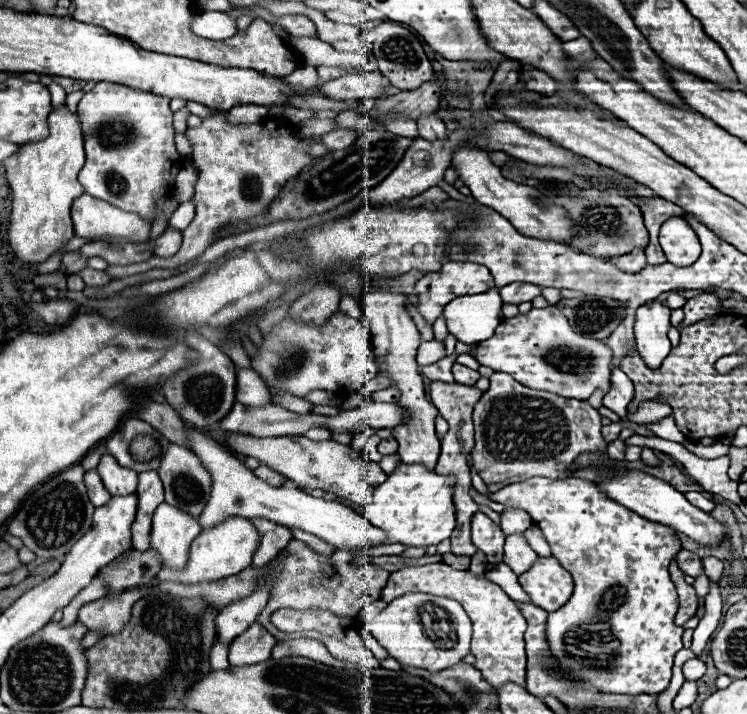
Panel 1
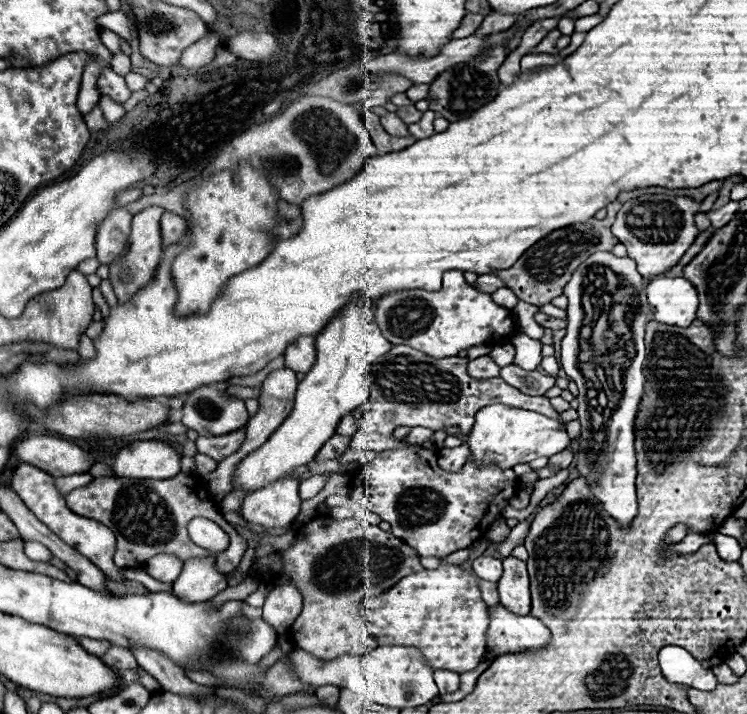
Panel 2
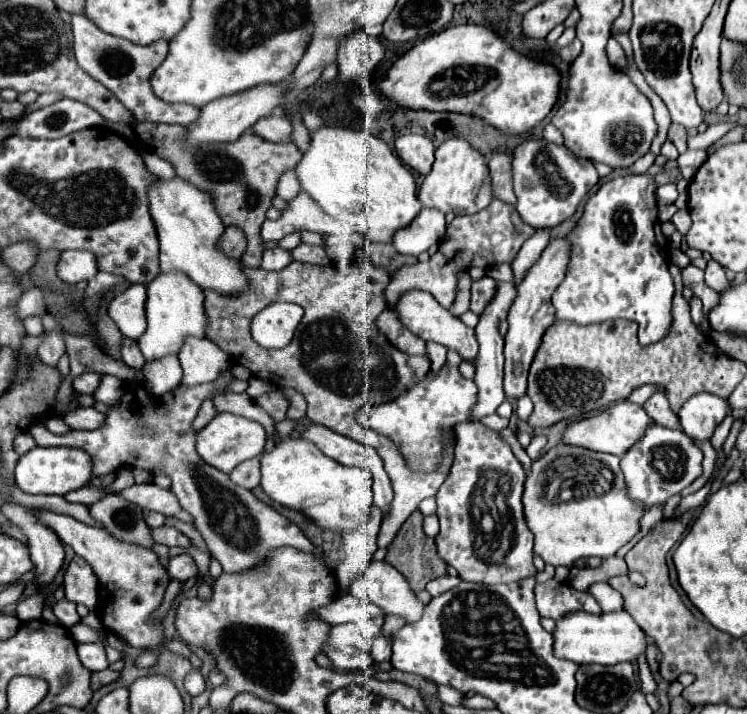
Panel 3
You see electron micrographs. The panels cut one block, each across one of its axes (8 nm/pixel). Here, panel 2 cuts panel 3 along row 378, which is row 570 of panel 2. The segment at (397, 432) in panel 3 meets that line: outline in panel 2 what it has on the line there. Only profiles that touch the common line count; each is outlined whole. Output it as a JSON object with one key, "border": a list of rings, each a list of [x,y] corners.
{"border":[[[442,560],[436,570],[408,574],[382,594],[366,596],[360,602],[360,614],[368,634],[372,634],[378,644],[416,646],[428,666],[464,674],[474,670],[486,654],[490,618],[478,584],[480,578],[464,570],[462,564]]]}

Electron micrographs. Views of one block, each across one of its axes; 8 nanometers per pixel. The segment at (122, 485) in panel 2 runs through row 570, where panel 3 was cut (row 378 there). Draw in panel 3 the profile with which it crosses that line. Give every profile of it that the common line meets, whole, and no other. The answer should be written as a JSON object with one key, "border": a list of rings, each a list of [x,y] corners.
{"border":[[[224,372],[216,382],[208,386],[194,386],[184,390],[184,386],[174,388],[170,394],[174,398],[152,398],[142,386],[130,386],[122,402],[112,406],[106,414],[106,424],[100,430],[72,430],[64,436],[52,434],[44,424],[30,428],[38,446],[68,446],[80,448],[92,458],[92,476],[106,476],[116,472],[120,466],[136,466],[144,470],[162,470],[172,480],[172,492],[178,496],[180,506],[194,518],[196,530],[204,536],[208,550],[222,564],[224,572],[246,572],[260,566],[270,550],[282,546],[294,546],[320,556],[320,550],[310,546],[310,540],[292,524],[288,518],[278,514],[274,508],[260,502],[250,490],[234,486],[228,474],[204,464],[196,454],[190,424],[198,414],[198,408],[206,396],[212,396],[218,388],[230,384],[232,374]]]}

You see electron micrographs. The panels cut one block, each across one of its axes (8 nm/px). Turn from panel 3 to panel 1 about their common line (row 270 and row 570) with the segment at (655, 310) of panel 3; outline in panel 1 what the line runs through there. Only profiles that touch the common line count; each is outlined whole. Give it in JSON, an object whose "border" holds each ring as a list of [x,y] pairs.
{"border":[[[532,476],[508,484],[488,498],[498,504],[504,502],[510,508],[526,510],[548,540],[552,556],[560,560],[574,578],[570,600],[556,612],[550,612],[546,628],[548,644],[552,644],[552,654],[556,654],[560,666],[570,668],[572,678],[588,680],[598,690],[614,694],[660,694],[666,690],[672,678],[674,656],[682,650],[682,628],[674,626],[678,594],[668,572],[670,560],[682,550],[680,542],[674,538],[674,530],[648,522],[608,498],[594,482],[582,478],[550,480],[544,476]]]}

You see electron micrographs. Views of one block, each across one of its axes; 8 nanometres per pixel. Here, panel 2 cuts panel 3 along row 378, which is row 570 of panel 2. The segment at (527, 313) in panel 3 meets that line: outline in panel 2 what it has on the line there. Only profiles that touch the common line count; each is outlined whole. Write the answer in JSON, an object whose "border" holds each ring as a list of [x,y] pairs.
{"border":[[[508,556],[504,558],[504,574],[498,582],[500,602],[518,616],[530,614],[530,582],[526,572],[526,562]]]}

